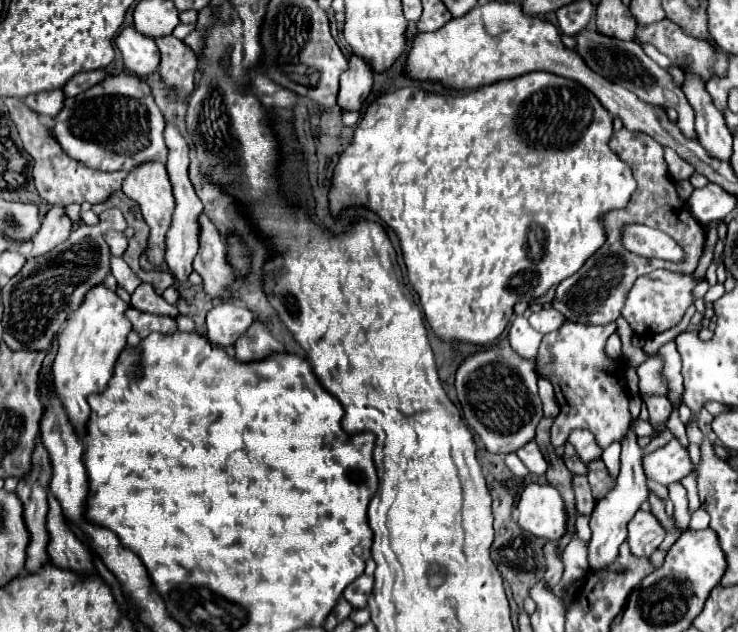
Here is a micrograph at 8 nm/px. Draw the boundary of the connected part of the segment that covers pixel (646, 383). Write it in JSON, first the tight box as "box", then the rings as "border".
{"box":[638,355,668,395],"border":[[[658,355],[650,357],[646,363],[638,367],[640,377],[640,393],[656,393],[656,395],[668,395],[668,385],[662,375],[662,359]]]}

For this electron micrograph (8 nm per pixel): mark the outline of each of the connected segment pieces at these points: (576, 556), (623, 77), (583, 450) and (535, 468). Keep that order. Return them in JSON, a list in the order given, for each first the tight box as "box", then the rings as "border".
[{"box":[554,539,588,597],"border":[[[572,539],[568,543],[568,547],[564,549],[564,555],[562,555],[562,563],[566,567],[566,571],[562,573],[562,579],[560,583],[554,587],[554,595],[558,597],[564,597],[564,589],[576,581],[578,577],[586,575],[588,573],[588,545],[582,543],[580,539]]]},{"box":[574,31,696,137],"border":[[[580,31],[578,37],[574,37],[578,47],[576,51],[580,53],[580,57],[586,61],[586,65],[596,71],[598,75],[606,77],[612,83],[618,83],[622,87],[626,87],[628,91],[636,93],[642,101],[652,103],[652,105],[668,105],[674,107],[678,111],[678,125],[682,129],[682,133],[686,137],[696,137],[694,133],[694,111],[688,103],[688,99],[684,97],[682,89],[674,83],[674,79],[670,79],[668,69],[662,69],[660,65],[656,65],[638,43],[630,43],[630,41],[620,41],[620,39],[610,39],[600,35],[598,31]]]},{"box":[568,429,602,463],"border":[[[574,429],[574,431],[570,433],[568,441],[576,447],[578,455],[580,455],[586,463],[602,457],[602,449],[598,447],[594,435],[592,435],[590,431],[586,431],[586,429]]]},{"box":[516,441,548,475],"border":[[[530,441],[522,449],[518,449],[516,455],[522,459],[526,469],[530,469],[532,473],[536,473],[536,475],[546,473],[546,467],[548,467],[546,459],[544,459],[544,455],[540,453],[540,449],[538,449],[538,445],[534,441]]]}]

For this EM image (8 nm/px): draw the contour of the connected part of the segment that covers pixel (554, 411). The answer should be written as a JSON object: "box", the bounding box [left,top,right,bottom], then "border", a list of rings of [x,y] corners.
{"box":[538,379,558,417],"border":[[[540,379],[538,389],[540,389],[540,399],[544,403],[544,415],[556,417],[558,415],[558,401],[556,401],[556,395],[554,395],[554,387],[550,385],[550,381]]]}

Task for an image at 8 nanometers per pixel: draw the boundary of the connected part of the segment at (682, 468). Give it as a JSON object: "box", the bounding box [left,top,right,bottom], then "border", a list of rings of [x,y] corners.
{"box":[642,439,694,485],"border":[[[672,439],[668,445],[656,449],[654,453],[646,455],[642,465],[644,465],[646,477],[652,481],[658,481],[662,485],[678,483],[694,471],[688,449],[684,445],[680,445],[676,439]]]}

